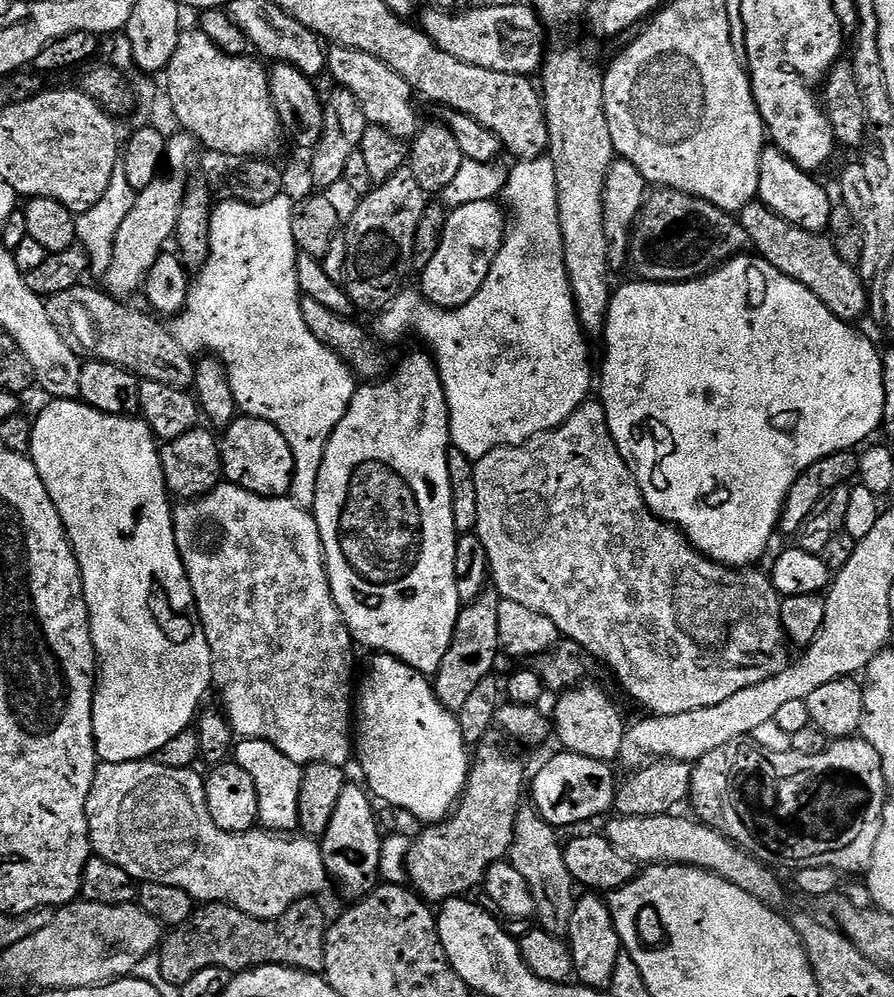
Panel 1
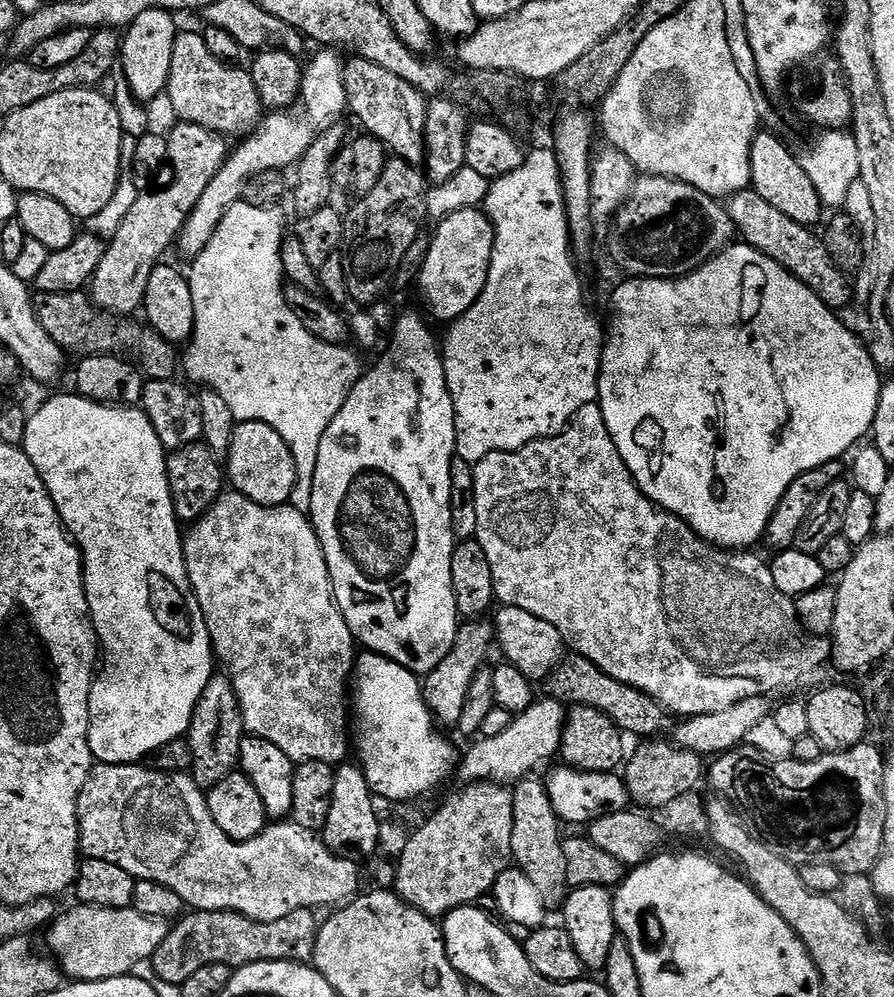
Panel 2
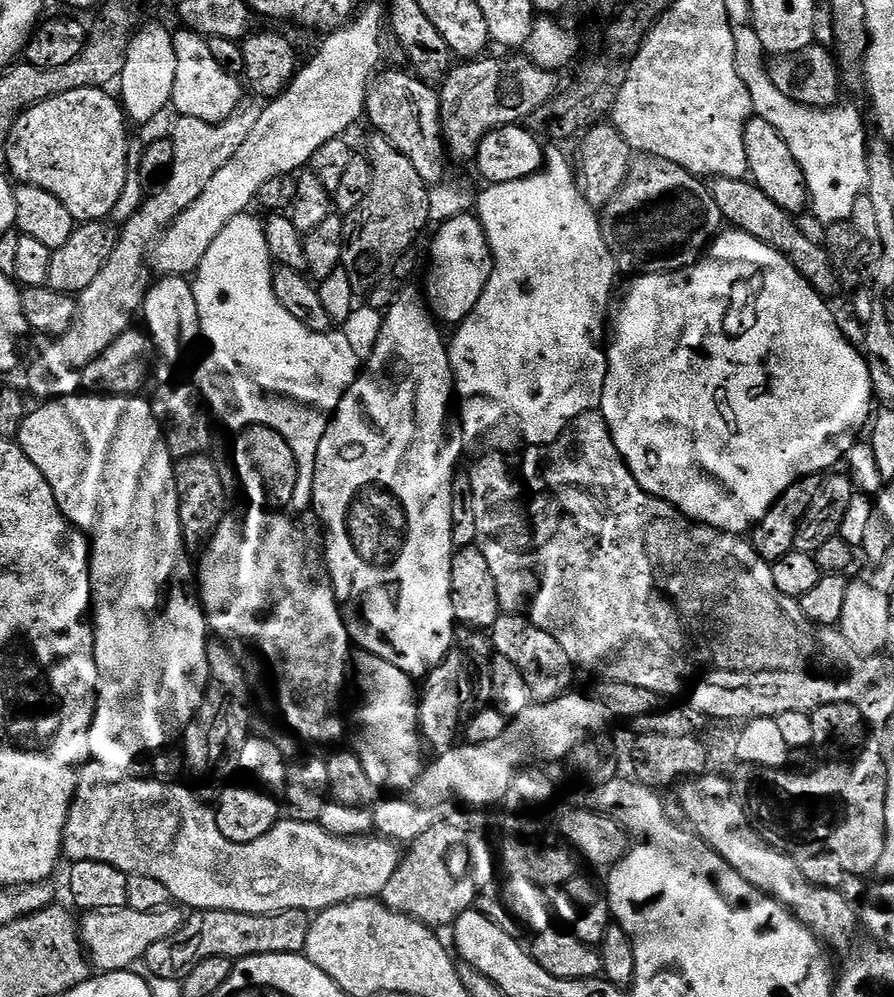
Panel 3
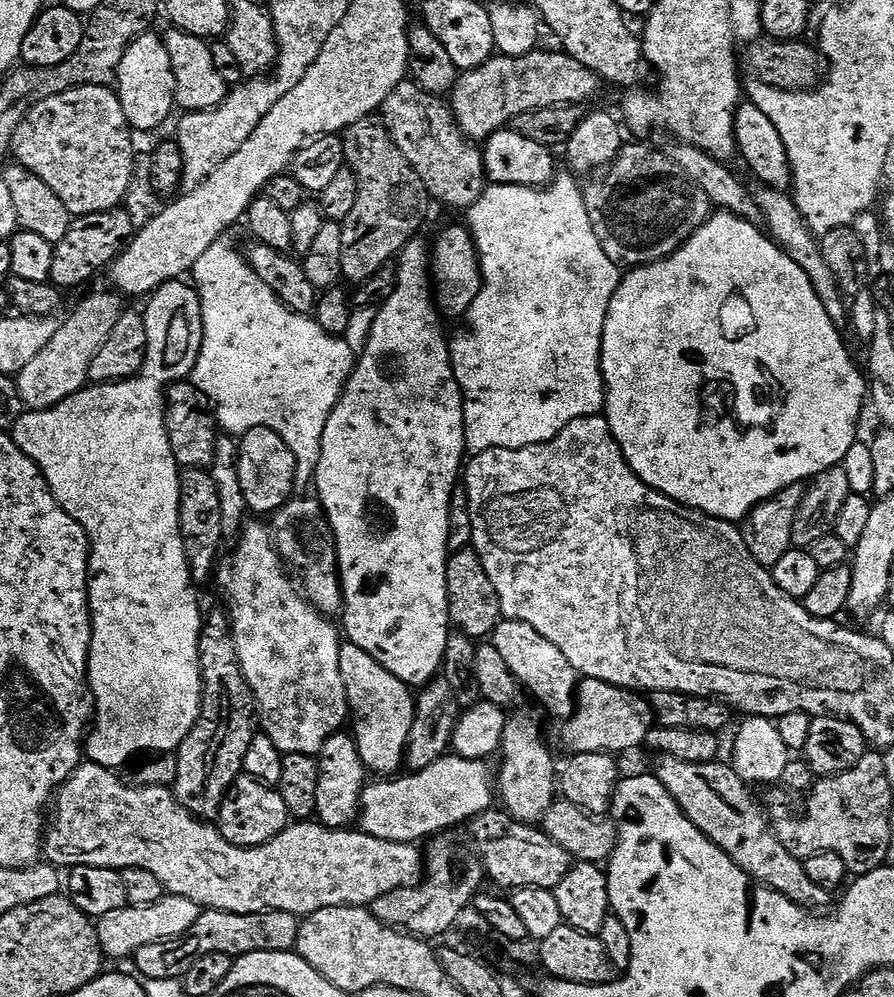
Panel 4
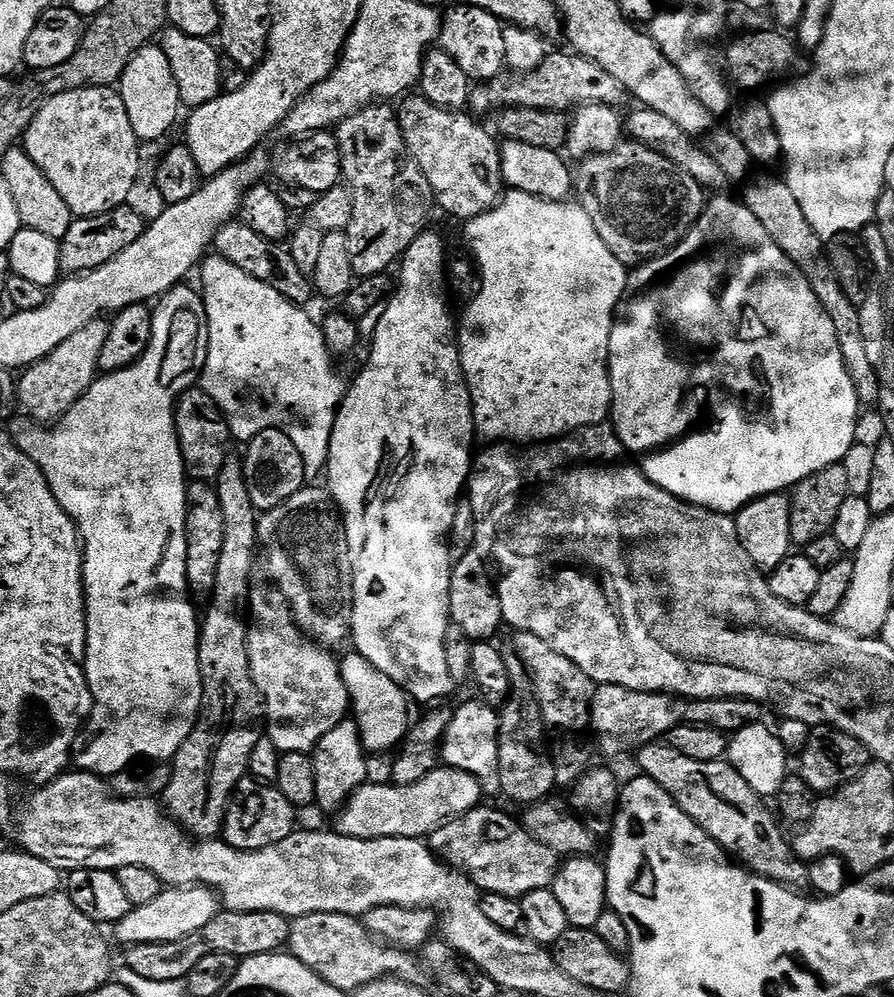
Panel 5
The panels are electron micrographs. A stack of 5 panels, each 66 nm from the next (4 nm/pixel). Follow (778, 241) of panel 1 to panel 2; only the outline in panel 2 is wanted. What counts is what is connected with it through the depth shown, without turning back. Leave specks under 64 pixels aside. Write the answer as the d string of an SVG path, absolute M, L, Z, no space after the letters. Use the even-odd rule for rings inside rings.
M751 186L727 197L726 207L734 222L739 239L750 247L766 254L774 262L778 262L791 276L797 276L818 298L833 310L841 310L852 300L852 284L849 273L843 272L830 258L830 250L826 250L823 239L816 236L811 227L794 222L794 218L786 218L782 210L770 206L762 194L758 194Z

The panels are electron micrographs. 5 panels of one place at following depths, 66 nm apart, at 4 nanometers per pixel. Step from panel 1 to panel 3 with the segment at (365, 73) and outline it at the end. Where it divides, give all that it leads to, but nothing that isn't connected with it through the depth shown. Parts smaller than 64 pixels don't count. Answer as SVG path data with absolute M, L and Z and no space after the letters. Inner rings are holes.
M388 72L385 76L375 77L368 90L366 120L376 127L373 129L379 135L385 136L396 149L406 154L406 158L410 158L414 170L422 174L427 184L439 185L445 179L446 156L444 138L440 134L440 93L433 85L405 72Z

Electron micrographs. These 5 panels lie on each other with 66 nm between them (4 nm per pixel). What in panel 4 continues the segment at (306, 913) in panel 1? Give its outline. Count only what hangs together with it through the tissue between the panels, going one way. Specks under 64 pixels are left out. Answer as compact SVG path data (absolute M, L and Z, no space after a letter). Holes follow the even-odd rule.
M215 910L201 911L198 922L194 924L188 933L180 936L177 940L163 940L154 942L150 946L142 946L134 957L135 971L144 980L150 978L166 978L167 980L180 980L194 966L194 962L202 954L230 954L232 957L245 956L255 952L291 952L298 942L298 930L300 929L301 917L289 912L255 912L254 914L234 914L233 912L217 912Z

